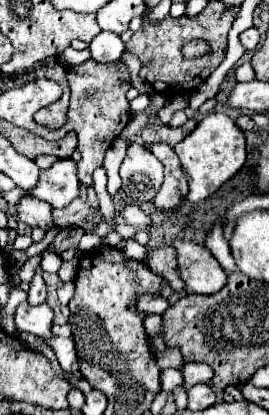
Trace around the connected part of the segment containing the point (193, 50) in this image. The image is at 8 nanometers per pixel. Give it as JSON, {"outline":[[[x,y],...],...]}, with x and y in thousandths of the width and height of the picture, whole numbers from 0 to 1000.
{"outline":[[[725,99],[725,104],[703,104],[703,113],[680,113],[680,133],[695,133],[695,137],[740,137],[770,123],[777,123],[777,113],[755,99]]]}

